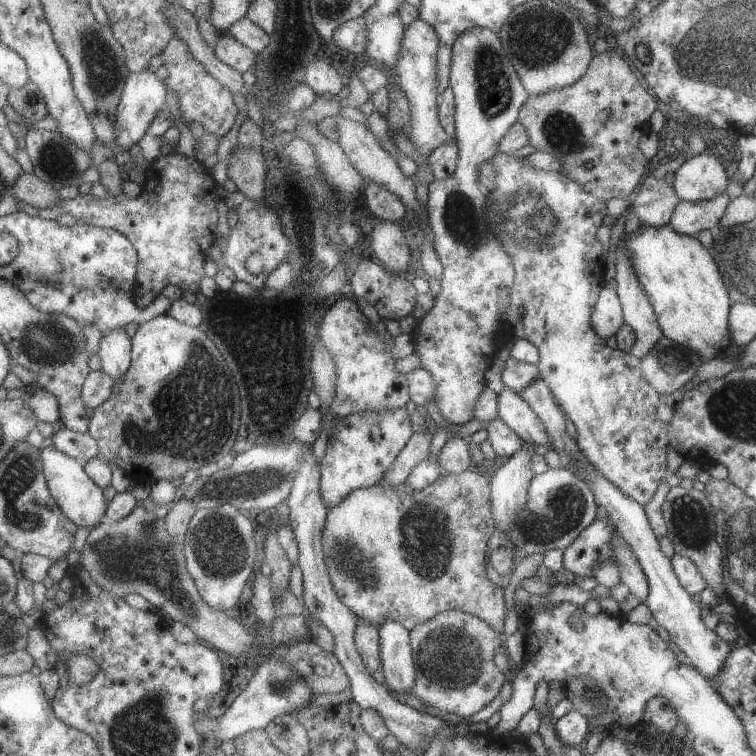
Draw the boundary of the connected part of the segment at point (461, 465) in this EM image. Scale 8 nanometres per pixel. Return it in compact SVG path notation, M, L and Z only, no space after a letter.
M449 438L438 455L445 472L459 474L473 468L471 444L467 438Z

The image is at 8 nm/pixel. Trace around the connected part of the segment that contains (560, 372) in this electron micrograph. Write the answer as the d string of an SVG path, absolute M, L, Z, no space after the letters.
M496 152L495 156L491 158L490 162L495 166L495 178L493 182L495 184L495 196L491 201L491 208L488 211L488 218L490 219L491 228L501 242L501 246L505 254L510 255L511 261L514 266L514 281L511 284L511 294L507 301L507 322L511 324L513 328L513 334L517 339L525 339L534 344L539 352L539 362L536 366L539 368L539 376L543 379L554 400L561 406L561 410L565 412L565 418L571 420L576 428L575 442L581 451L581 454L591 462L591 466L601 474L601 478L607 478L613 486L617 486L627 498L635 500L639 506L645 506L651 496L655 492L659 482L667 475L665 469L665 452L667 452L667 445L669 444L669 430L667 430L667 424L657 418L655 415L655 408L659 405L658 392L651 388L643 376L641 376L640 359L629 354L619 351L617 349L611 349L605 345L605 340L599 338L591 328L590 316L593 312L593 305L597 300L600 286L603 283L602 273L604 270L604 255L601 243L597 241L595 232L597 228L601 226L601 220L605 216L605 204L603 200L595 198L593 194L585 192L577 182L571 182L565 174L561 174L559 171L544 171L535 170L533 166L529 166L523 159L515 158L515 156L509 156L509 153Z

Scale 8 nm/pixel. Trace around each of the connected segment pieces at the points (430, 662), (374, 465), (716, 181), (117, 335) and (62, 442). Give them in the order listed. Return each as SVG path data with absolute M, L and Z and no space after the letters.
M448 610L419 624L417 628L410 631L410 635L418 666L417 682L412 692L423 703L437 706L441 712L450 712L467 719L487 706L499 694L499 688L503 686L506 674L497 670L497 665L493 664L493 652L499 648L501 636L474 614L460 610Z
M407 408L359 412L337 418L335 436L329 442L324 464L321 466L321 496L327 508L339 506L353 490L379 485L414 434Z
M701 149L677 168L672 186L680 200L699 202L725 191L729 180L717 159L711 151Z
M123 328L111 330L102 338L101 350L98 352L101 358L101 368L111 374L114 380L121 380L132 364L132 338L127 336Z
M63 426L52 434L52 442L57 450L72 456L84 465L89 460L100 457L101 449L98 440L95 440L89 432L82 433Z

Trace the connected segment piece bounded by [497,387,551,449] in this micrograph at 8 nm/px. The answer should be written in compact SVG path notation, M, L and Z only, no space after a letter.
M504 387L498 395L498 417L503 420L523 442L540 444L551 449L551 440L541 420L518 393Z

